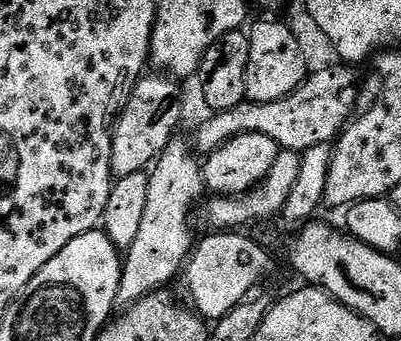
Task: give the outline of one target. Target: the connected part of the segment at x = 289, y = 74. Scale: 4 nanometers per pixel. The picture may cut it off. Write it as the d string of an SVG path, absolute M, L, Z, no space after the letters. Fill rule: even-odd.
M257 22L248 35L251 60L247 60L246 99L271 104L275 100L283 100L283 96L291 96L291 92L300 88L311 73L305 50L300 40L293 35L292 28L281 22Z

